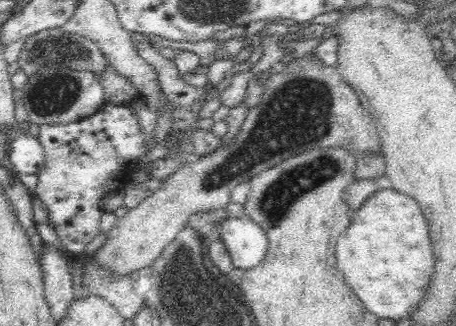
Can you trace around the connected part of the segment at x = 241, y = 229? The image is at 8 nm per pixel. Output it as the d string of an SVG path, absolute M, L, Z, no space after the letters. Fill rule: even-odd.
M230 218L216 225L212 240L224 242L230 259L238 269L252 269L262 263L267 251L266 232L250 219Z

